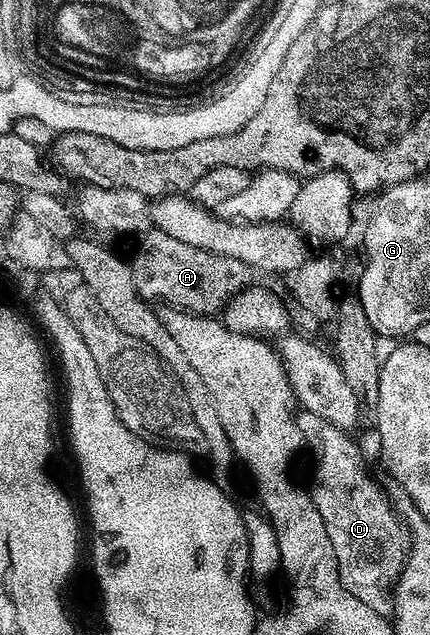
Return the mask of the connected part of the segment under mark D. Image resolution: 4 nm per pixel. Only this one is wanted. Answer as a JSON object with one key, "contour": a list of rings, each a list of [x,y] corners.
{"contour":[[[302,411],[297,414],[297,418],[305,448],[308,453],[310,449],[310,457],[314,460],[314,482],[308,485],[310,500],[314,502],[316,511],[320,511],[324,527],[328,527],[328,539],[332,539],[332,551],[336,551],[340,583],[344,591],[356,595],[360,603],[368,603],[372,611],[389,618],[394,611],[392,590],[410,553],[410,536],[406,527],[389,505],[385,491],[375,481],[373,472],[366,470],[366,461],[362,458],[357,443],[350,438],[351,434],[345,429],[338,429],[330,421],[320,419],[314,413]]]}

